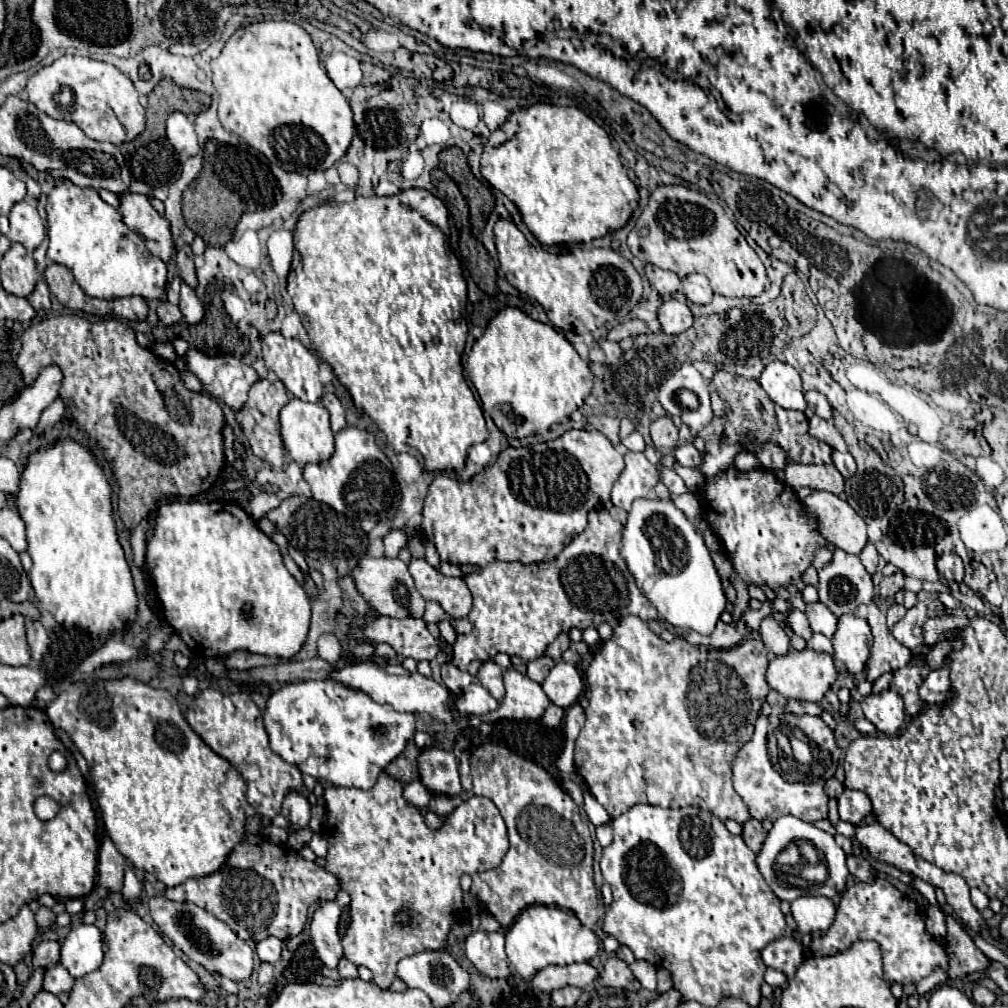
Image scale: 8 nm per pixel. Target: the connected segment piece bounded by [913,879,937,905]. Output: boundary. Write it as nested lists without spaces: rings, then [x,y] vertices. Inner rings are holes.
[[[913,879],[913,883],[915,883],[915,889],[929,901],[929,905],[937,905],[935,889],[933,889],[929,883],[925,883],[925,881],[921,881],[921,879]]]

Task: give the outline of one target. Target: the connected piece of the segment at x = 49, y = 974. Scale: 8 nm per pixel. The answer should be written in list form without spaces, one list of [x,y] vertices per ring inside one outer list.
[[[57,965],[57,967],[49,967],[45,971],[43,989],[49,991],[49,993],[53,993],[53,995],[59,995],[63,991],[71,991],[73,983],[75,983],[75,979],[61,965]]]

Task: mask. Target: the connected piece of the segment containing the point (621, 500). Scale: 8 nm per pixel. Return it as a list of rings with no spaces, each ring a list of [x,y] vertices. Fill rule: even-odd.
[[[627,453],[625,471],[613,485],[611,501],[615,507],[625,511],[631,509],[631,503],[641,497],[649,497],[651,489],[659,483],[657,467],[645,457],[645,453]]]

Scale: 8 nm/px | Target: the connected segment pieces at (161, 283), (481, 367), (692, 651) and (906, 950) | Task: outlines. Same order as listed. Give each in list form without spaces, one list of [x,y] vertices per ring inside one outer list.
[[[67,179],[55,185],[47,199],[47,231],[47,259],[69,267],[87,295],[97,299],[129,295],[157,299],[163,295],[167,287],[165,263],[145,247],[141,235],[129,231],[125,223],[121,223],[117,207],[103,203],[95,189],[77,187]]]
[[[513,307],[503,309],[487,325],[483,337],[475,341],[475,345],[468,354],[465,371],[481,397],[483,409],[489,415],[493,415],[495,411],[501,411],[503,419],[509,419],[513,423],[527,421],[535,433],[547,429],[553,423],[561,423],[565,417],[577,411],[593,387],[593,375],[589,371],[589,363],[577,355],[571,343],[553,327],[533,321],[529,315]]]
[[[633,615],[621,619],[621,623],[613,629],[613,637],[603,643],[601,651],[595,655],[595,659],[591,661],[591,665],[587,669],[587,683],[589,683],[589,691],[591,691],[589,707],[585,709],[587,721],[585,721],[577,741],[575,741],[575,769],[579,771],[583,781],[587,783],[593,797],[607,809],[611,819],[617,819],[621,813],[625,813],[627,809],[631,809],[633,805],[639,805],[639,803],[661,805],[661,807],[689,807],[689,805],[693,805],[693,807],[701,807],[701,809],[711,811],[721,821],[733,819],[739,825],[745,825],[751,819],[751,815],[749,815],[749,809],[745,807],[743,799],[735,793],[735,789],[731,785],[729,771],[731,771],[733,753],[751,739],[753,723],[755,723],[757,713],[759,713],[759,709],[769,693],[769,685],[765,681],[767,663],[769,663],[767,649],[759,639],[747,639],[741,645],[731,647],[731,649],[713,649],[713,647],[701,649],[701,647],[687,643],[681,637],[667,643],[659,635],[655,635],[645,621],[641,621]]]
[[[875,879],[873,885],[855,883],[849,887],[837,905],[835,923],[825,937],[811,943],[811,951],[815,955],[833,955],[847,949],[857,939],[873,939],[879,943],[883,951],[883,971],[889,983],[919,983],[935,967],[947,969],[945,949],[925,933],[919,907],[901,895],[899,889],[895,889],[887,879]]]

